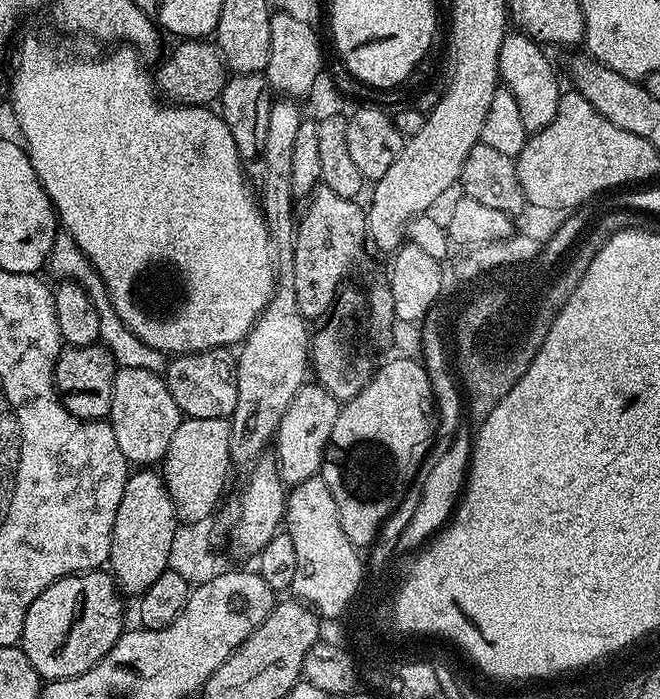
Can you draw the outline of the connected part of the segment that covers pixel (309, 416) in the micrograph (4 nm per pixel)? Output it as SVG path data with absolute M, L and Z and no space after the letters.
M306 382L294 394L286 414L274 437L274 459L280 466L280 477L285 485L301 484L306 478L317 475L328 447L330 430L334 430L334 418L338 418L341 401L334 399L319 382Z

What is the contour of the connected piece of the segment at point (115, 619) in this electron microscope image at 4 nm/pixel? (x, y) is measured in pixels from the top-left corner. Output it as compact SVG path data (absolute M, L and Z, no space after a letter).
M107 571L80 572L54 582L26 610L19 647L45 681L74 678L90 670L126 631L122 593Z

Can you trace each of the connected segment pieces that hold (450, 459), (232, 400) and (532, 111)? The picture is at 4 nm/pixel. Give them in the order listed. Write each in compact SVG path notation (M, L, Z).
M461 424L455 432L450 446L440 455L437 455L436 461L428 474L425 473L421 481L421 500L417 506L408 526L404 528L398 542L394 545L395 551L410 552L417 551L423 547L437 532L439 532L448 520L459 501L461 492L466 483L468 466L471 463L472 442L474 436L471 427Z
M211 348L205 352L191 352L167 361L163 373L166 386L178 402L185 417L222 418L231 417L238 398L238 378L236 377L236 358L229 349Z
M505 35L502 42L500 79L503 87L508 88L510 94L514 94L514 102L518 102L518 111L522 113L522 126L526 126L526 130L531 134L554 122L554 114L558 114L562 85L543 47L526 35L512 35Z

